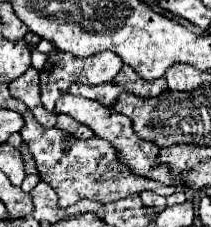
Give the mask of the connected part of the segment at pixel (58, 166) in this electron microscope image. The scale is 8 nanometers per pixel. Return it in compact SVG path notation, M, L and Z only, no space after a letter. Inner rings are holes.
M31 111L23 113L25 127L21 129L21 137L29 147L29 153L33 155L39 175L43 181L47 181L59 195L59 207L69 207L77 203L79 199L95 199L101 203L119 201L123 197L141 193L145 189L151 189L157 195L171 195L177 191L177 187L167 187L159 181L135 175L131 167L125 163L119 163L119 151L111 147L105 139L91 137L91 139L75 139L73 135L61 131L61 129L47 129L31 115Z

